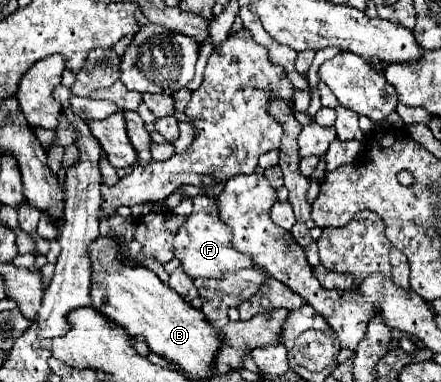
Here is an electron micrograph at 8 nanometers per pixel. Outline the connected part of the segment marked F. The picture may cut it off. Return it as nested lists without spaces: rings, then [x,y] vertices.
[[[197,195],[193,197],[193,213],[187,217],[183,227],[175,235],[175,257],[181,261],[181,267],[191,279],[197,279],[197,277],[221,279],[221,275],[227,271],[253,267],[253,259],[249,259],[245,253],[239,253],[231,245],[229,235],[231,235],[229,227],[225,227],[225,223],[221,223],[217,217],[215,199]]]

